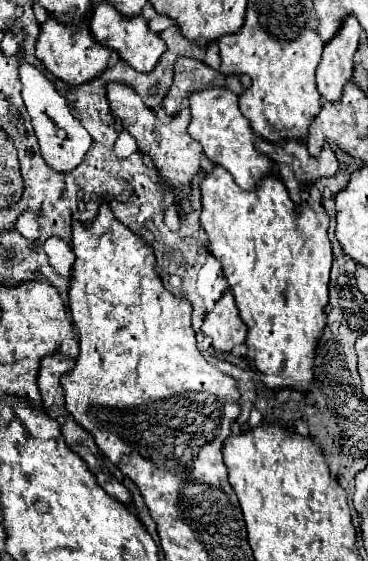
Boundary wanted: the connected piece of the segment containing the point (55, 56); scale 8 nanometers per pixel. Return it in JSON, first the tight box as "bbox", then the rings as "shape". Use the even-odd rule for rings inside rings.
{"bbox":[36,16,110,86],"shape":[[[48,16],[44,24],[40,26],[40,36],[36,40],[36,58],[44,62],[44,66],[60,80],[76,86],[84,84],[98,76],[108,66],[110,48],[102,48],[94,36],[90,36],[90,16],[86,18],[86,24],[78,24],[78,28],[66,28],[66,24],[58,24],[54,16]]]}

